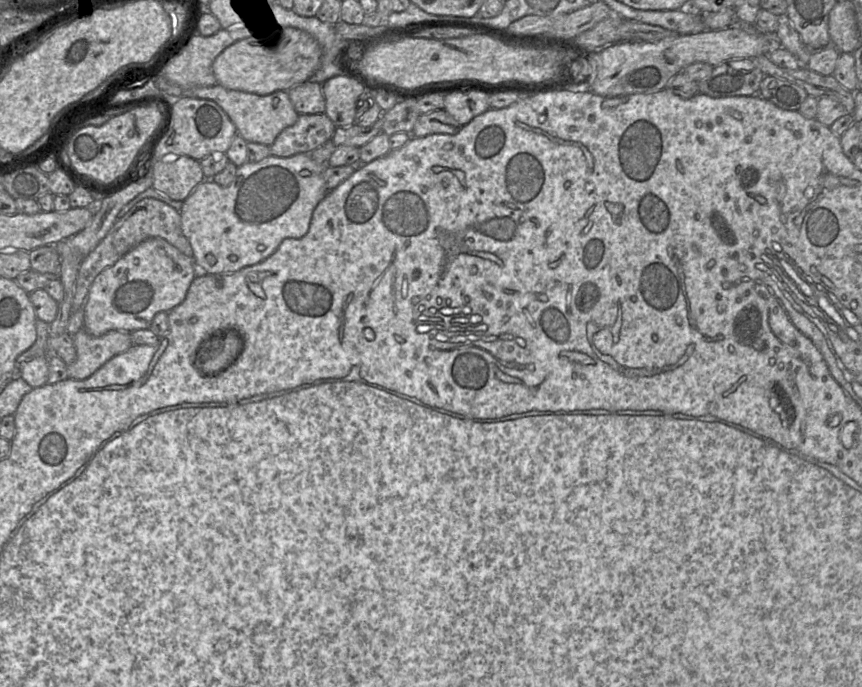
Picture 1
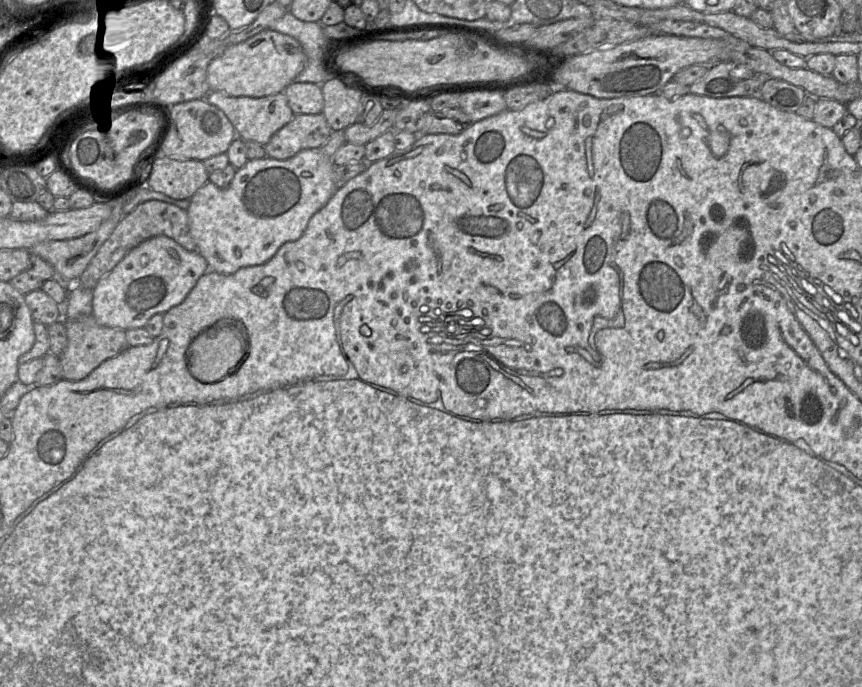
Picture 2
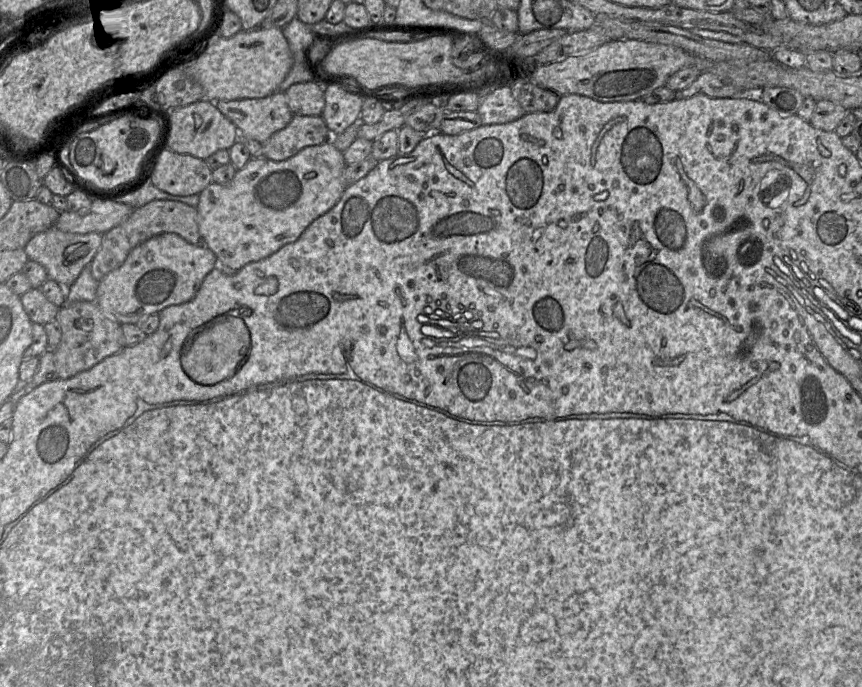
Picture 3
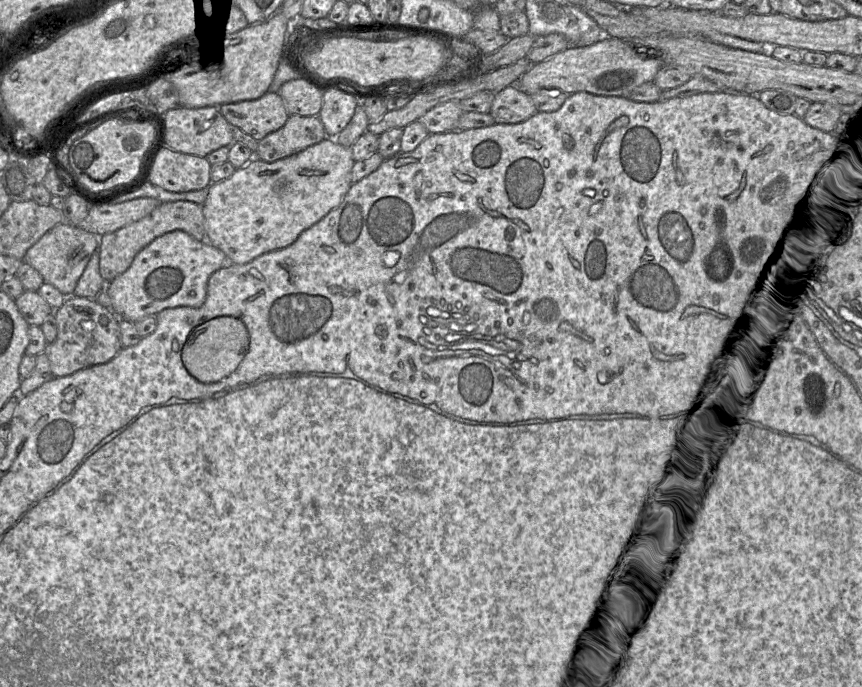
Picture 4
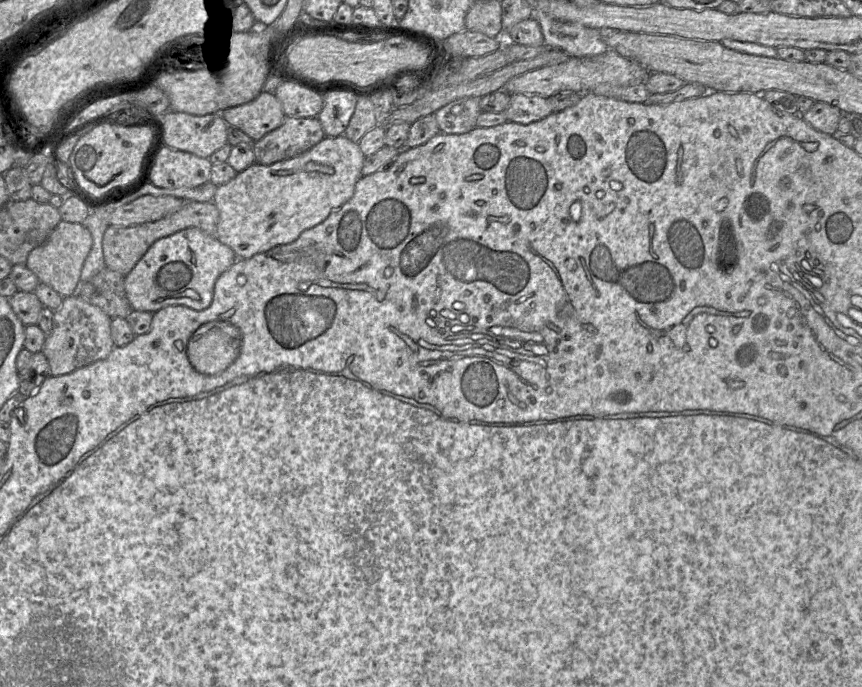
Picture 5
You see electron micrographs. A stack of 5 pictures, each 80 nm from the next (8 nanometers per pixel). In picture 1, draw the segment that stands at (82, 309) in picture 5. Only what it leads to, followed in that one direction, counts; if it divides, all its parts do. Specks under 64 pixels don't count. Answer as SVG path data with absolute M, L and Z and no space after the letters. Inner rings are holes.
M84 328L79 330L73 336L76 360L67 366L68 378L84 380L111 358L130 349L133 346L130 333L112 330L96 337Z

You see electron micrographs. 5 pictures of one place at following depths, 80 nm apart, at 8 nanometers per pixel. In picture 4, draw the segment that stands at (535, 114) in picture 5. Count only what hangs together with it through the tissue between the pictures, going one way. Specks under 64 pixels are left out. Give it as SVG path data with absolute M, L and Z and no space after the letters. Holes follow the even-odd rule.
M518 84L510 85L495 94L492 102L490 115L498 124L515 124L521 123L537 114L537 109L529 94L523 92Z

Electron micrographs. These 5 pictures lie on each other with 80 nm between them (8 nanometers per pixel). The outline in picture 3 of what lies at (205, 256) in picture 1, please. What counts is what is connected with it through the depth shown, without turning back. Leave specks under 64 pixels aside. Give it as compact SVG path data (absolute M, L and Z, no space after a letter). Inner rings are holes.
M331 141L305 147L282 161L273 161L264 156L251 157L243 168L237 169L229 183L212 182L200 192L196 209L202 244L213 251L219 266L228 271L238 271L248 263L272 255L284 245L296 241L315 219L337 204L348 187L342 183L342 173L346 165L343 152Z

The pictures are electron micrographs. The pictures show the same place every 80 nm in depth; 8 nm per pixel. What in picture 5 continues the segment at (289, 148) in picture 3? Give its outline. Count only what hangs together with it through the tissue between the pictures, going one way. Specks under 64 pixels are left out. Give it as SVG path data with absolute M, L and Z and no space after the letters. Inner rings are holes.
M286 117L282 125L255 141L255 162L271 165L302 154L326 135L317 117Z

